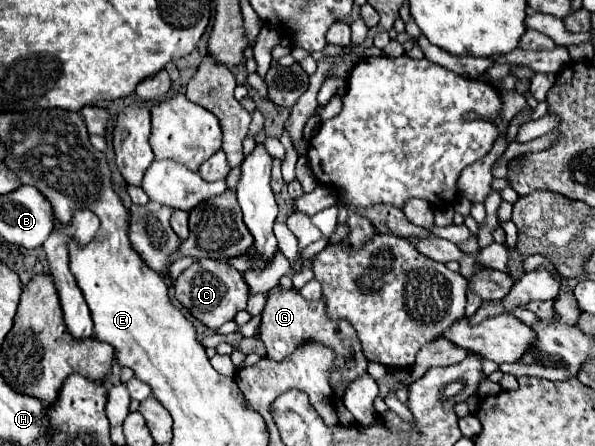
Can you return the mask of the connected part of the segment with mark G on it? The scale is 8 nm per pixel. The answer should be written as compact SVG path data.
M279 285L265 293L267 303L261 313L261 325L259 325L259 339L267 347L267 357L273 361L281 361L297 349L305 339L317 339L323 345L331 347L337 353L337 361L331 373L331 387L337 389L339 383L345 383L345 387L355 379L367 373L367 359L361 351L361 341L357 339L357 333L349 321L333 321L325 311L325 297L307 301L295 287L281 289Z

